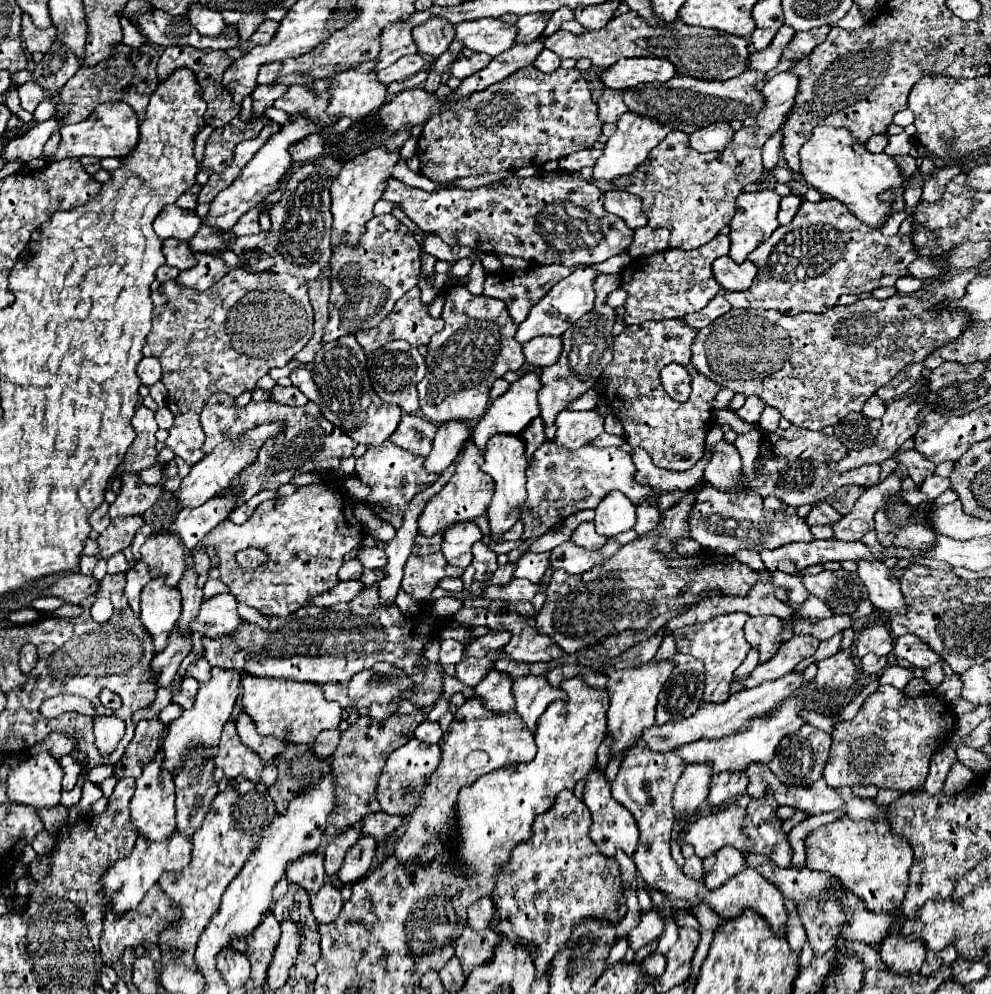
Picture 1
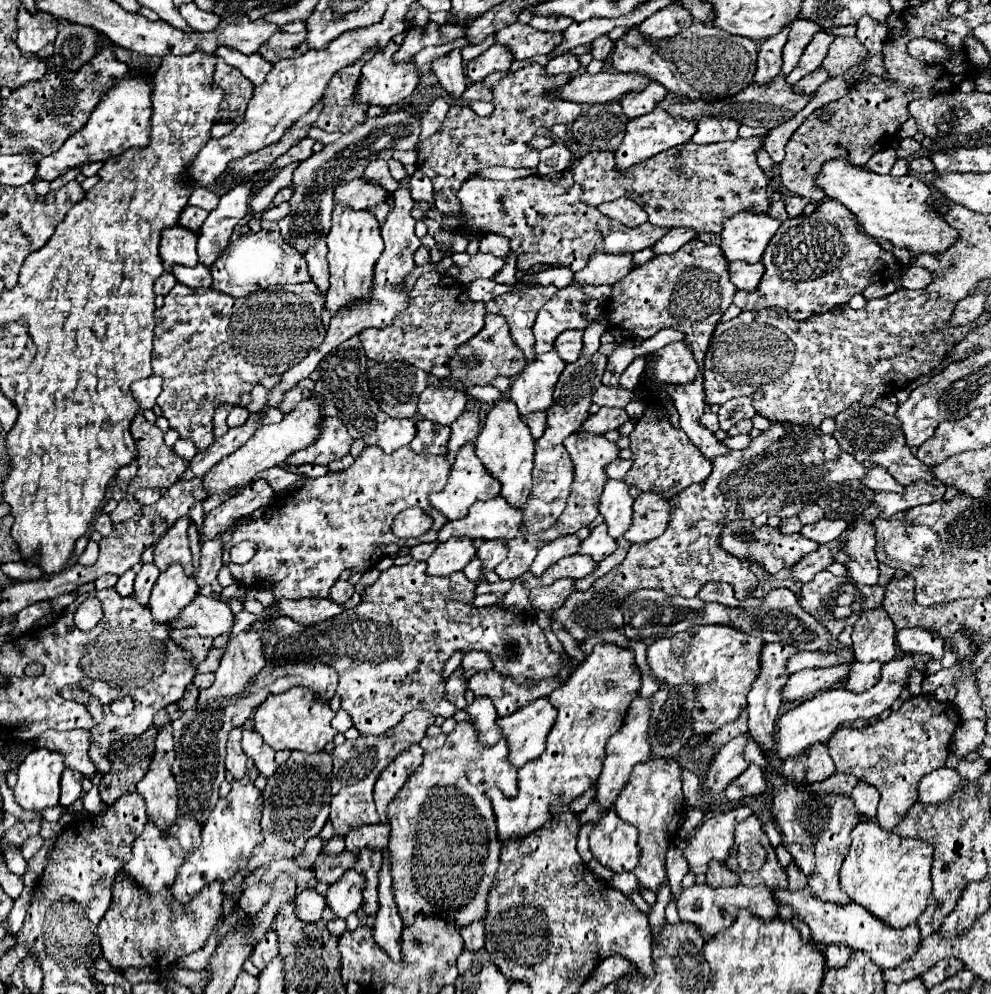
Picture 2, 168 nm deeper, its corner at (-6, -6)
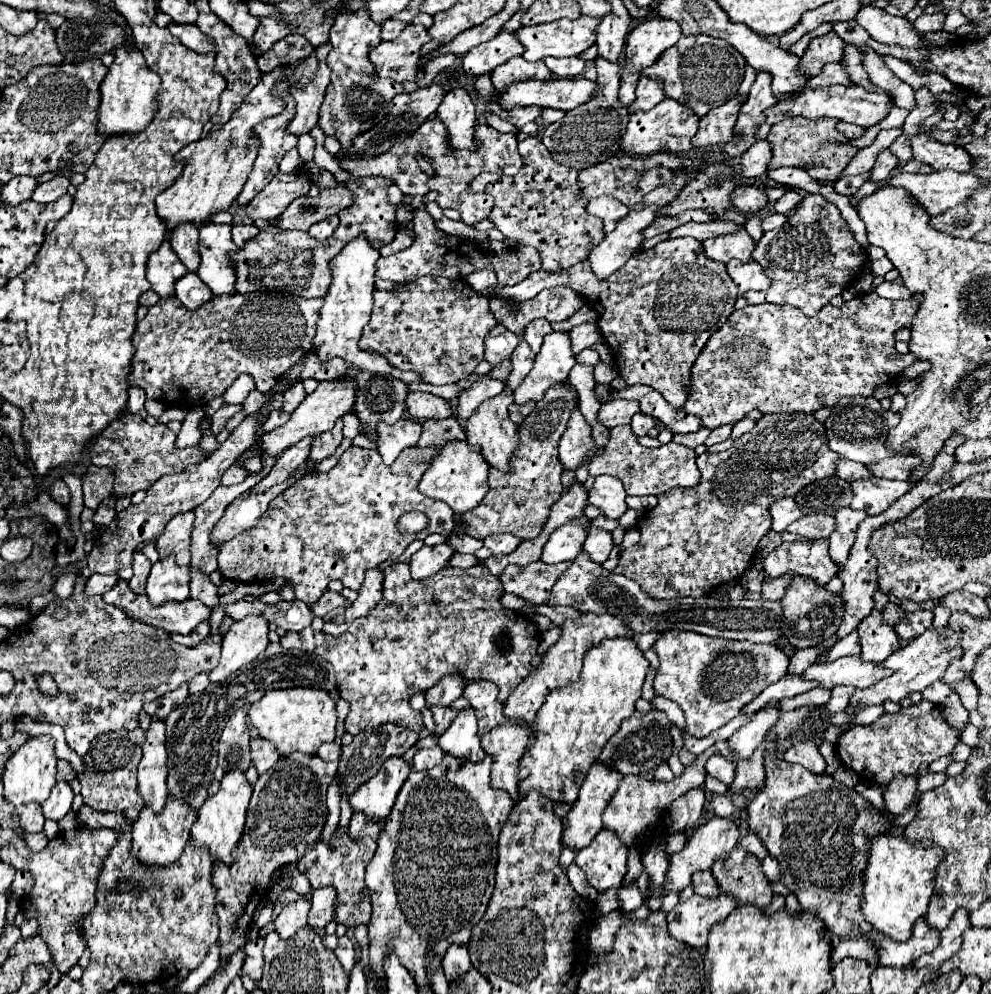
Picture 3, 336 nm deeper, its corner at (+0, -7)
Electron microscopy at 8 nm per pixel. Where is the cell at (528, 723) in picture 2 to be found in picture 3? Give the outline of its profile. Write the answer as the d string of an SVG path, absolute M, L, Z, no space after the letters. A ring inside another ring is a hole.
M501 723L499 727L491 729L491 733L485 733L481 737L483 751L493 759L491 787L507 791L515 803L523 799L523 795L519 793L521 769L517 767L517 763L519 757L523 755L523 749L527 749L529 745L531 733L533 731L529 723L527 725Z

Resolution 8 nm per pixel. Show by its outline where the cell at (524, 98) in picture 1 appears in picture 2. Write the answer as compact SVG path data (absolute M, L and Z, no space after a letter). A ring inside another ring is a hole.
M527 64L525 68L521 68L515 74L505 76L495 88L493 88L493 114L491 116L477 116L469 106L451 106L441 128L427 138L421 148L419 148L419 156L417 156L417 168L431 178L434 191L434 207L443 212L457 212L457 190L461 188L461 184L473 176L477 170L487 168L487 166L507 166L507 168L537 168L539 164L539 150L531 148L529 142L535 138L535 132L539 128L547 128L551 130L557 124L571 124L575 122L583 112L583 104L579 102L569 102L569 100L553 100L553 92L557 92L557 88L563 88L565 82L571 80L571 74L557 74L557 76L549 76L545 72L543 66L539 64Z

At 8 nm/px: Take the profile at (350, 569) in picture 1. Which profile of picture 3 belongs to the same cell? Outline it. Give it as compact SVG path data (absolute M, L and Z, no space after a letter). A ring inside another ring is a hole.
M327 591L319 601L317 601L317 605L309 605L309 609L311 609L311 613L315 615L315 617L325 617L325 615L329 615L333 609L337 609L337 607L347 607L349 603L339 595L339 593L333 593L333 591Z

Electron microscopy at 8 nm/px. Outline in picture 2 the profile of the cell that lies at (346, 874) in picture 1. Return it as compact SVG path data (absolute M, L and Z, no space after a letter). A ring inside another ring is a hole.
M357 870L345 872L337 884L331 884L327 892L327 904L333 908L335 916L347 918L351 912L355 912L361 902L363 902L363 886L365 886L365 876Z

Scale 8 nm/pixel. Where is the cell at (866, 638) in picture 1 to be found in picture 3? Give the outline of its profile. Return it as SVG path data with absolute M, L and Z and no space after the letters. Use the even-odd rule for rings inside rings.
M873 609L869 617L865 617L857 625L857 633L861 637L861 659L863 661L885 661L891 653L901 647L899 635L895 629L883 619L883 613Z

